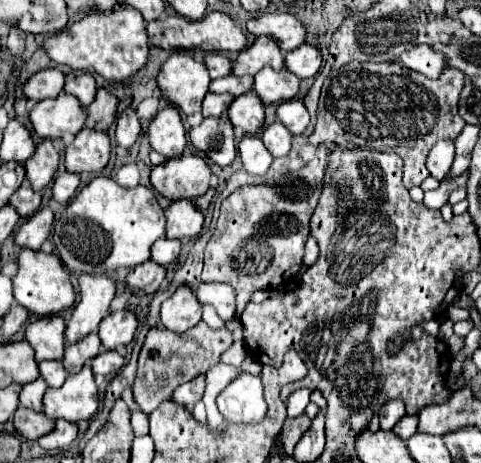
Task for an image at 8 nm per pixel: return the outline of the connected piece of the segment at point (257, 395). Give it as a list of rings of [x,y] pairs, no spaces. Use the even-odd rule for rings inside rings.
[[[242,373],[238,379],[234,379],[218,395],[216,403],[228,423],[260,423],[268,411],[260,377],[248,373]]]

